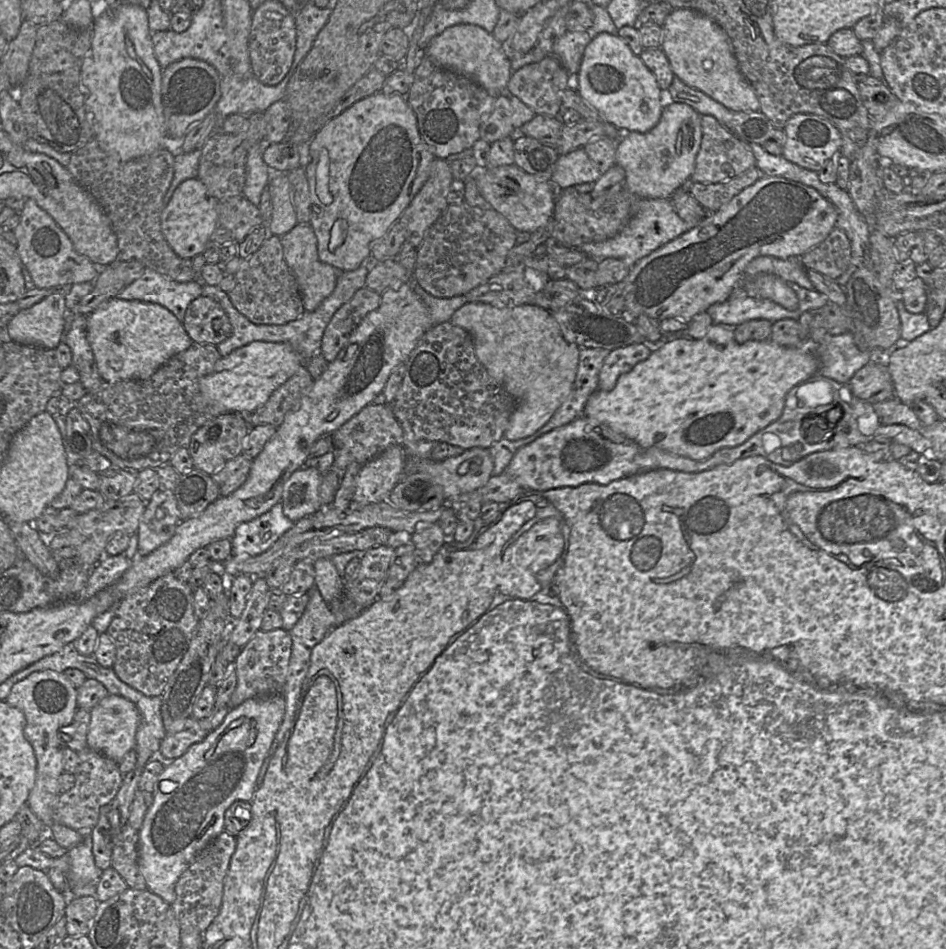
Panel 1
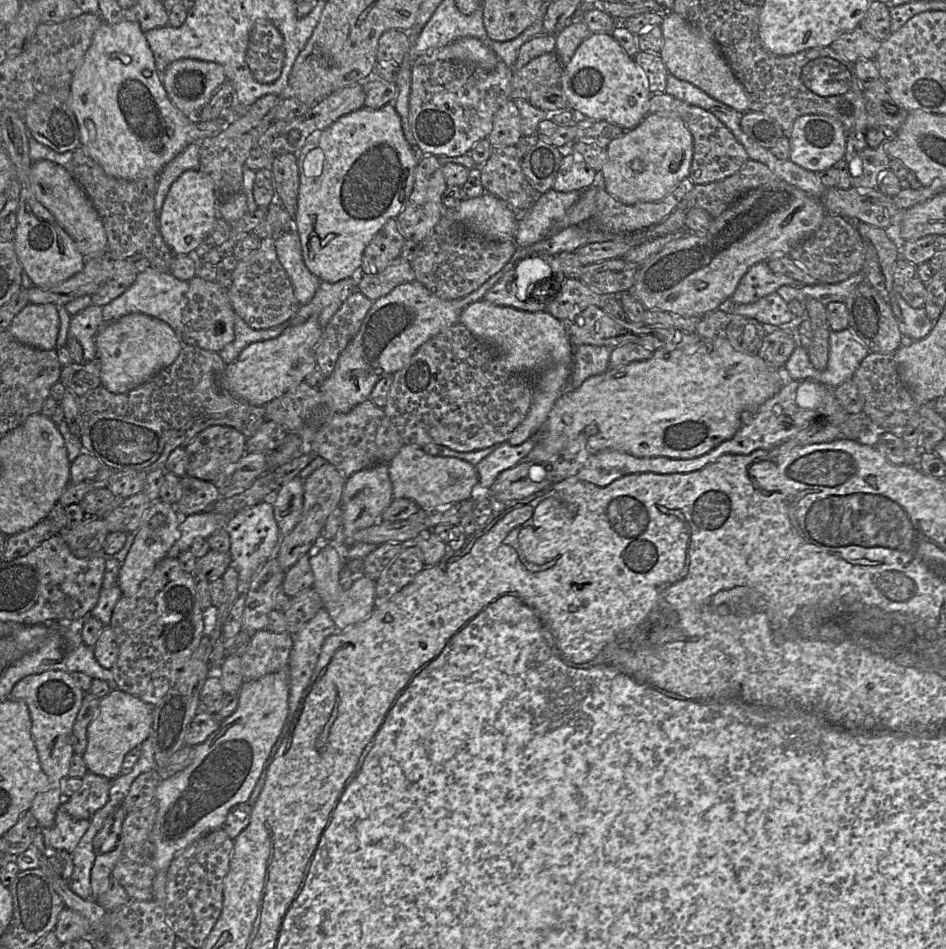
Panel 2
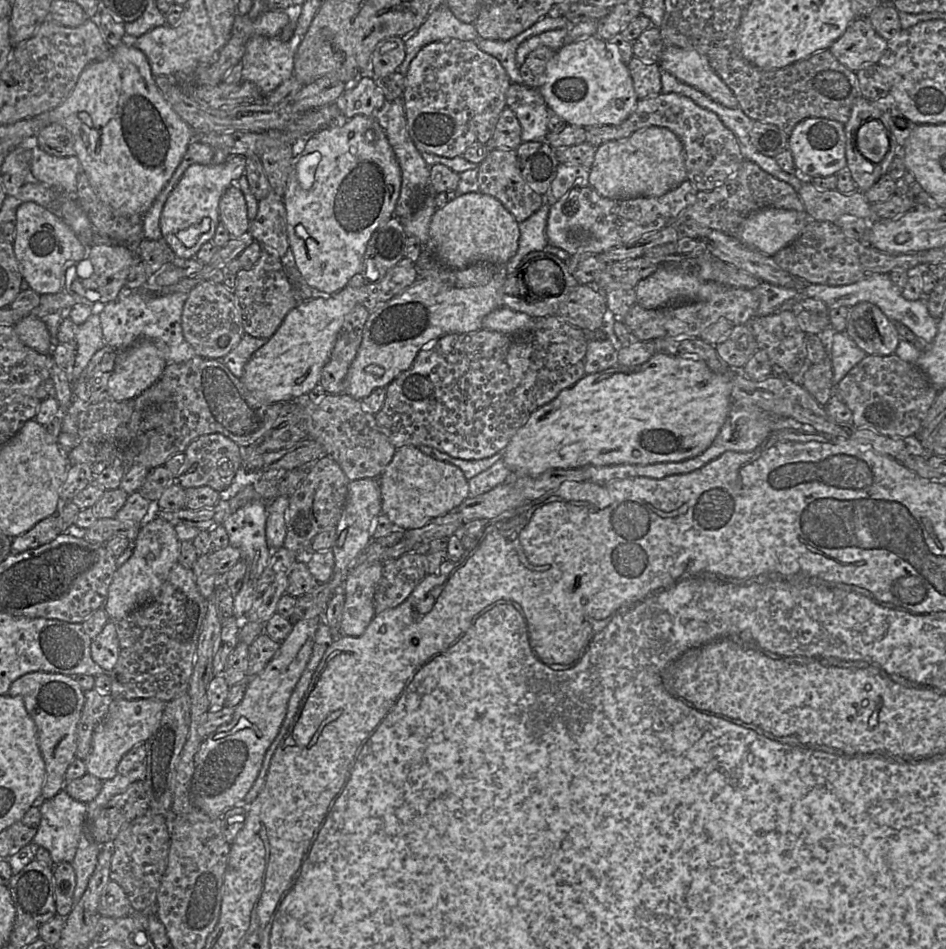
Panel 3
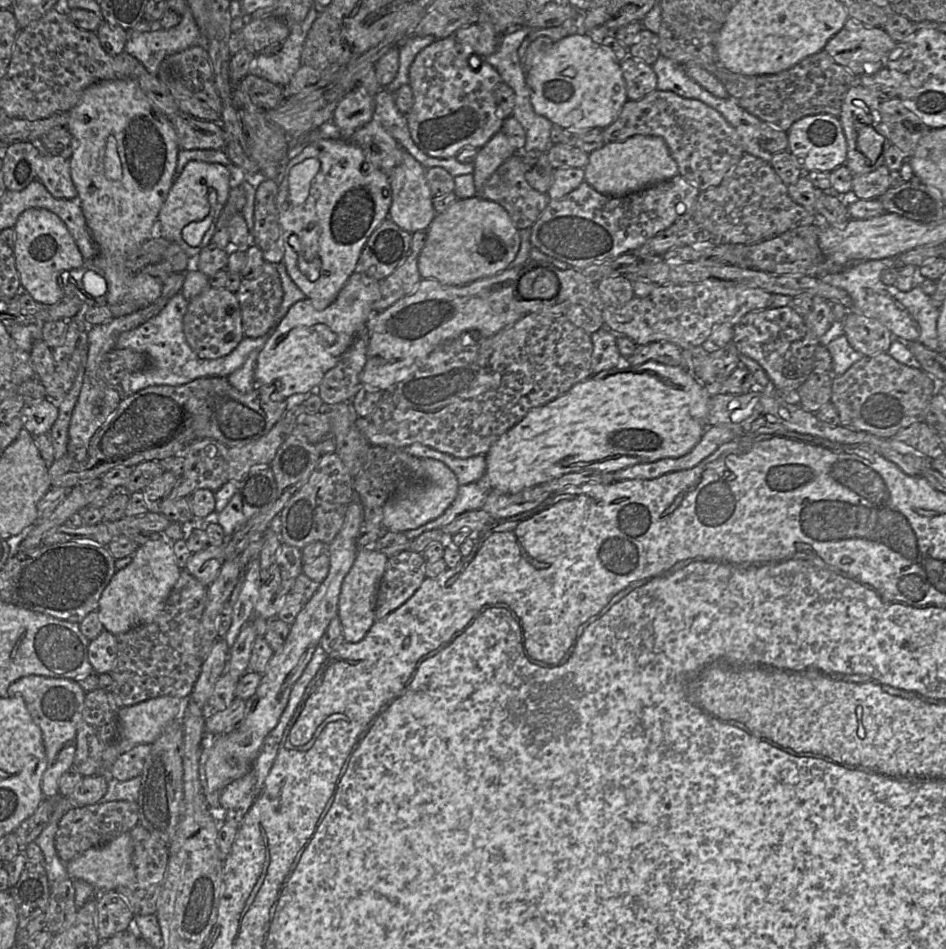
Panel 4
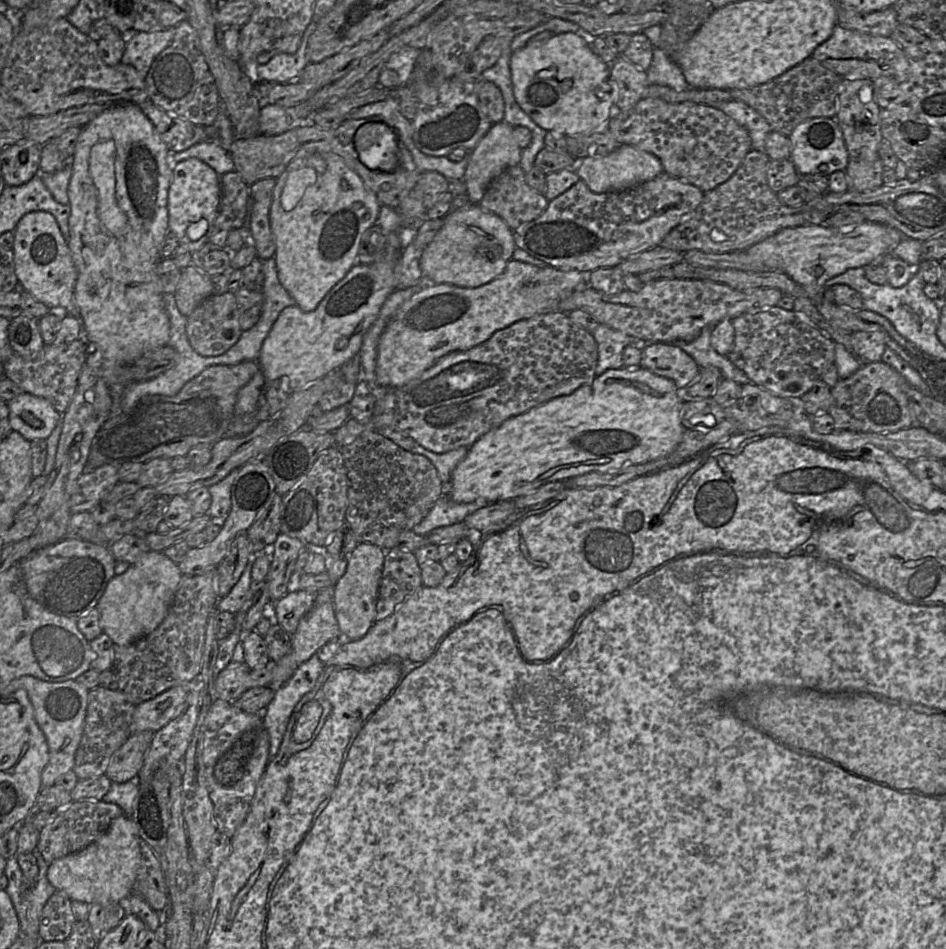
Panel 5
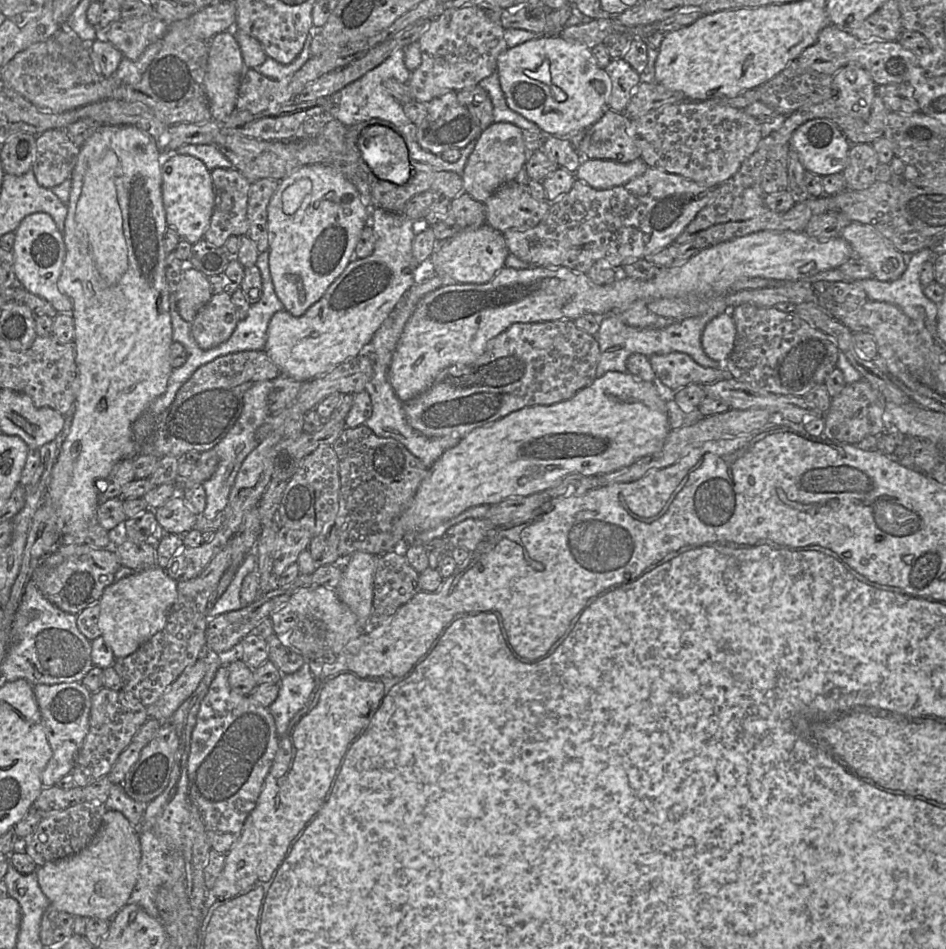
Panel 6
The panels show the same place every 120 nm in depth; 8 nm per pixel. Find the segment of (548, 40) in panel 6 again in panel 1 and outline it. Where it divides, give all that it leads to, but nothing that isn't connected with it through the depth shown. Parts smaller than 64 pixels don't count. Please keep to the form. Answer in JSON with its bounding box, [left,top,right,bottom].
[577,33,661,133]

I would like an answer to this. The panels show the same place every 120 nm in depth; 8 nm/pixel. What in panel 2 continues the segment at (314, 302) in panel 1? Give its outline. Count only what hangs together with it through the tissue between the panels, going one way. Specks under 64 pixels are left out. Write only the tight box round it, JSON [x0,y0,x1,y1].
[275,218,321,306]

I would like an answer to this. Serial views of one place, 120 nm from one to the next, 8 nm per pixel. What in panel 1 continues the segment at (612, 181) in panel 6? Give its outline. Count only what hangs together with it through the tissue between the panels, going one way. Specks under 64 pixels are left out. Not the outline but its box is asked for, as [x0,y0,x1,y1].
[616,102,702,199]

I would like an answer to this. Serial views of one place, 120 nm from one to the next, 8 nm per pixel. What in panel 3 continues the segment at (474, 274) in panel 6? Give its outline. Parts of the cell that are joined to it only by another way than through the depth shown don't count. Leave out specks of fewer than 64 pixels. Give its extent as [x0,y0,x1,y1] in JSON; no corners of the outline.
[429,192,520,269]

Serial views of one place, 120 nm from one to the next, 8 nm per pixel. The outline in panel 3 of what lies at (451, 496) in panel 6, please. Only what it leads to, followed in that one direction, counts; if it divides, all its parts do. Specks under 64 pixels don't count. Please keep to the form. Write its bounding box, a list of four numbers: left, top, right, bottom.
[502,353,731,476]

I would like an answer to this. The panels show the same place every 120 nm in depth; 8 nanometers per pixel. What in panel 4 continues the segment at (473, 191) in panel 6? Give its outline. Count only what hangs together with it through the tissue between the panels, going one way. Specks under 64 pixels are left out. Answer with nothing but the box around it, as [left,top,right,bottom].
[473,131,517,193]

